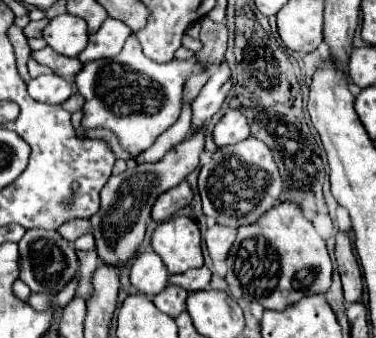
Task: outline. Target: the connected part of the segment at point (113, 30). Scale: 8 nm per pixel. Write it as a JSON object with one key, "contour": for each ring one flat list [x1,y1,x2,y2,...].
{"contour":[[107,17,103,21,103,25,99,27,99,31,89,35,89,43,77,55,77,59,81,63,89,63,89,61,113,57,113,55,121,53,121,49,123,49,129,35,131,35,131,29,123,21]]}

